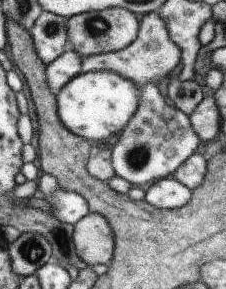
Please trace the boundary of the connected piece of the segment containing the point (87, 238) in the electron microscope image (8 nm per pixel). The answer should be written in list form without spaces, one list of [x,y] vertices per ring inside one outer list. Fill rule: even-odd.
[[[89,212],[81,221],[74,225],[72,242],[76,247],[77,255],[84,265],[93,267],[95,264],[103,263],[109,265],[114,256],[114,233],[108,218],[97,212]]]

